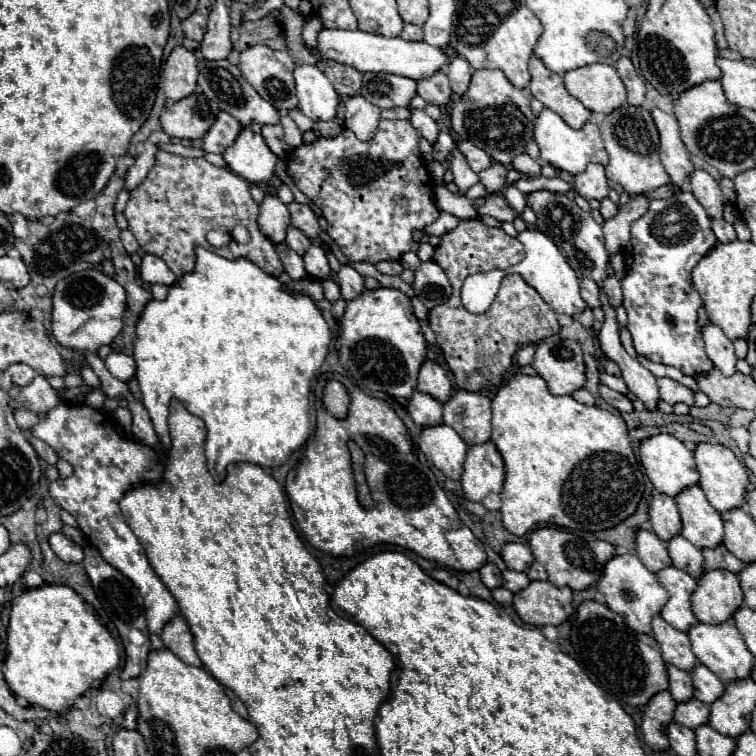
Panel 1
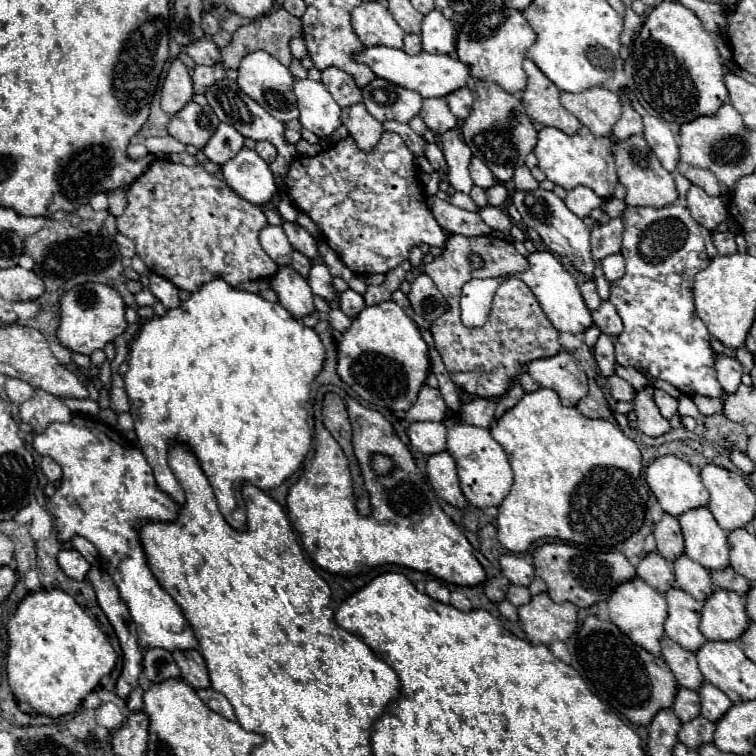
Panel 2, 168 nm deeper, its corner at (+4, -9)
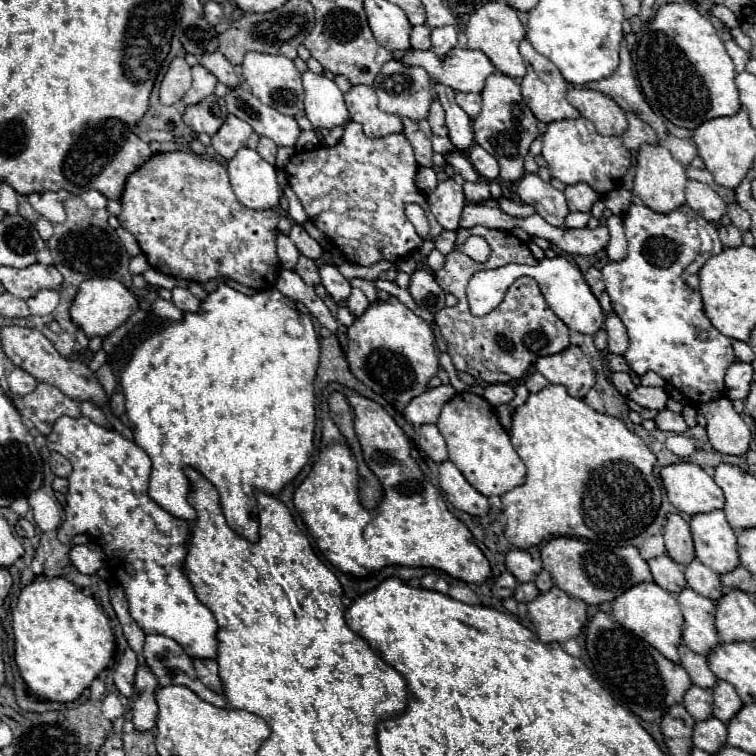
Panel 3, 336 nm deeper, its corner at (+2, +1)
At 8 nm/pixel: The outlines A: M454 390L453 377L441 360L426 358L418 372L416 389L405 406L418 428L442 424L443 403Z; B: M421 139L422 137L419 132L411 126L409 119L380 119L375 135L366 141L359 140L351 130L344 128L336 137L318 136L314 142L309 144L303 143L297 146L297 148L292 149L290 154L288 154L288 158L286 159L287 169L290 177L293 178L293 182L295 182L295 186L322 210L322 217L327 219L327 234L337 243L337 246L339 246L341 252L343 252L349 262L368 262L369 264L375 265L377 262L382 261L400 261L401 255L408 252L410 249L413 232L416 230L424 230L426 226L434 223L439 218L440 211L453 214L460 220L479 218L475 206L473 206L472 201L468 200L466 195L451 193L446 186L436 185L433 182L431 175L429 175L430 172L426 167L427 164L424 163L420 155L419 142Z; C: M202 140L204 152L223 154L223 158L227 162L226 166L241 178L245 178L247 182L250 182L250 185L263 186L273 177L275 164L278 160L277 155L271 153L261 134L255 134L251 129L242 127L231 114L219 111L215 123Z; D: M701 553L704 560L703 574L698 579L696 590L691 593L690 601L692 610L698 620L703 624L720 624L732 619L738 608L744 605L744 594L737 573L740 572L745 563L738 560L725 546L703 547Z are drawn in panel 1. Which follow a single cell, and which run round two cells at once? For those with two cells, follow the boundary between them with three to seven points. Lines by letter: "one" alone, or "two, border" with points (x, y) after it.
A: two, border (415, 389), (429, 393), (442, 403)
B: two, border (436, 185), (433, 188), (433, 202), (439, 211)
C: two, border (242, 127), (232, 144), (223, 153)
D: two, border (705, 570), (719, 566), (736, 574)

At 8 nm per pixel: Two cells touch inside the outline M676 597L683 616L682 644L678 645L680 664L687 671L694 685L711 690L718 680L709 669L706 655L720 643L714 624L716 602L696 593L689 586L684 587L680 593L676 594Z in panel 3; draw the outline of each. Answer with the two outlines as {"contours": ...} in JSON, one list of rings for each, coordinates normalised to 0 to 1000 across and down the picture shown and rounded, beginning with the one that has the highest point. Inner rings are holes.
{"contours":[[[[911,775],[894,790],[903,815],[902,852],[925,866],[937,866],[952,851],[944,825],[947,796]]],[[[905,852],[897,853],[897,866],[901,881],[909,888],[918,906],[938,913],[947,906],[947,901],[950,901],[948,896],[946,896],[940,885],[938,885],[934,868],[914,861],[914,858]]]]}

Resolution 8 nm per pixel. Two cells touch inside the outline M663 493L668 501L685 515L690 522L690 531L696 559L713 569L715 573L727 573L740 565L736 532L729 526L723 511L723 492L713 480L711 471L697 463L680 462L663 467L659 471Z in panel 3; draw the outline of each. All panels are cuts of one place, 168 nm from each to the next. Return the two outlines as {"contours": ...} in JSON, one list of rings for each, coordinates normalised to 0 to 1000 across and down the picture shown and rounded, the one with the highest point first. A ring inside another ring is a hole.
{"contours":[[[[899,611],[877,618],[872,628],[877,636],[877,652],[906,684],[956,675],[956,651],[946,640],[938,620],[917,611]]],[[[956,675],[921,679],[910,684],[921,739],[946,758],[962,758],[979,747],[974,704],[964,696]]]]}

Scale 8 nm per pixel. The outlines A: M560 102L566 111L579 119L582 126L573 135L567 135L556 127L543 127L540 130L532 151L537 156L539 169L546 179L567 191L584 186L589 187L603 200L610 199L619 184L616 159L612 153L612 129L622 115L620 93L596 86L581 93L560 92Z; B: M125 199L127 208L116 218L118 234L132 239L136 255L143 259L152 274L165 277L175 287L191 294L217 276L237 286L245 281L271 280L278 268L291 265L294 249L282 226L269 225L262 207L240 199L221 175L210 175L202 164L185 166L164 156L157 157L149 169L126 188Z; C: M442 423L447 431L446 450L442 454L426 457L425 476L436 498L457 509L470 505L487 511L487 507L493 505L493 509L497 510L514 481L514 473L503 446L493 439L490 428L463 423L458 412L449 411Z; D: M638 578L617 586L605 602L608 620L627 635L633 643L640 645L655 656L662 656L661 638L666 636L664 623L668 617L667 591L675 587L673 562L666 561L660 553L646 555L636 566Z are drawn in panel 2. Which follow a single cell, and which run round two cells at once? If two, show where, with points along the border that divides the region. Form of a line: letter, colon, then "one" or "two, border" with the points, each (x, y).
A: two, border (582, 126), (584, 125), (596, 136), (611, 136)
B: two, border (268, 225), (259, 232), (258, 241), (260, 247), (278, 267)
C: two, border (446, 450), (455, 463), (460, 491), (469, 504)
D: two, border (638, 578), (642, 578), (653, 588), (664, 594)

